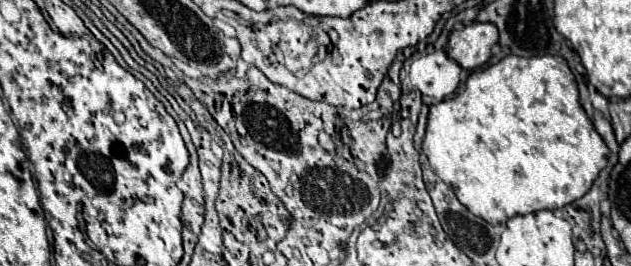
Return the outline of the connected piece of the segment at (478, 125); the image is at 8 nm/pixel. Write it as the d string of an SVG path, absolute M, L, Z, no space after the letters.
M507 56L507 58L503 58L501 62L497 62L493 66L487 66L487 68L471 72L471 76L465 82L465 90L463 92L455 94L449 100L441 100L439 104L433 104L429 108L427 134L425 134L425 140L423 140L423 150L425 150L427 158L429 158L429 164L435 170L435 174L455 192L457 200L463 206L467 206L475 216L483 218L489 224L503 224L511 216L517 216L517 214L563 208L563 206L571 204L573 200L579 200L581 196L585 196L589 192L593 180L607 166L607 156L609 156L609 150L607 150L605 142L593 130L591 120L587 118L585 110L579 104L579 90L577 90L577 84L575 84L575 76L573 76L573 72L569 70L567 62L561 56L535 56L535 58Z

